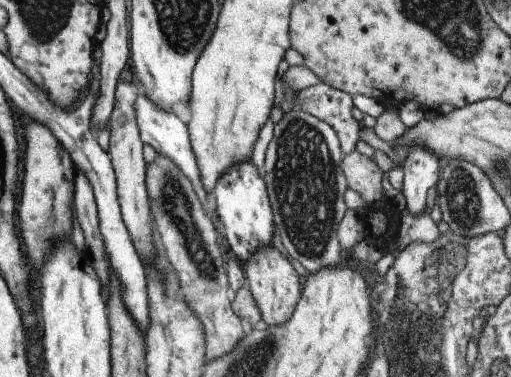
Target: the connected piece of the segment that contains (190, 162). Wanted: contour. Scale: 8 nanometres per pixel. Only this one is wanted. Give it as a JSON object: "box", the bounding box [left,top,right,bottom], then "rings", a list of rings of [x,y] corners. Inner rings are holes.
{"box":[134,93,214,213],"rings":[[[139,93],[138,96],[136,96],[134,110],[136,110],[136,124],[138,124],[142,142],[150,144],[150,146],[157,151],[157,154],[168,156],[168,158],[178,166],[178,170],[192,182],[198,200],[200,200],[207,211],[209,211],[209,213],[214,211],[212,199],[208,196],[208,192],[204,190],[202,180],[200,180],[200,170],[198,170],[198,164],[196,164],[196,156],[194,156],[194,152],[192,152],[187,124],[182,122],[174,113],[166,112],[166,110],[162,110],[162,108],[158,108],[156,104],[153,104],[152,100],[146,98],[146,94]]]}

